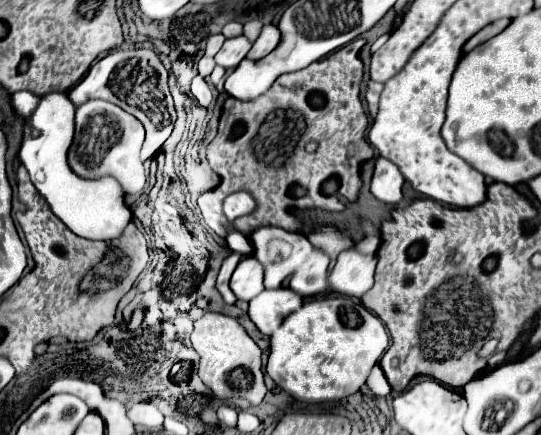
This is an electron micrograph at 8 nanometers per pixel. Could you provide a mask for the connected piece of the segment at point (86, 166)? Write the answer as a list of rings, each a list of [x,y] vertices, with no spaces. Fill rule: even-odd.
[[[99,99],[87,101],[77,109],[75,115],[75,139],[67,155],[69,167],[83,179],[115,177],[125,193],[135,195],[145,187],[147,181],[143,161],[139,159],[143,137],[143,125],[121,107]]]

